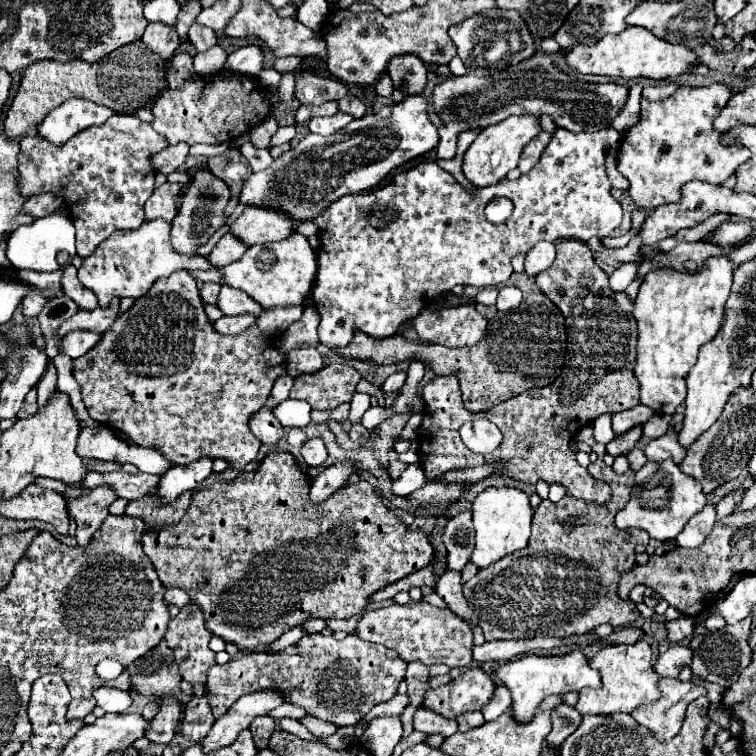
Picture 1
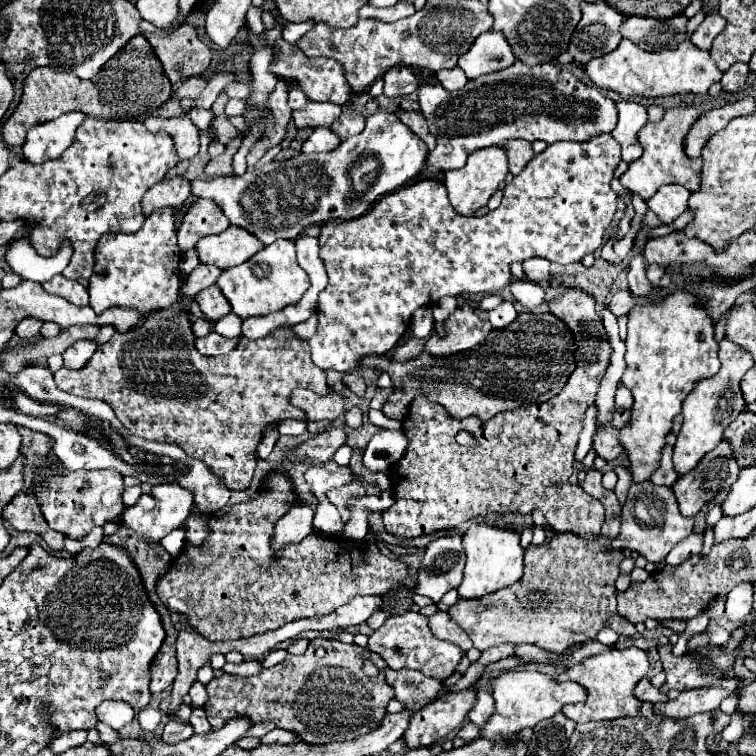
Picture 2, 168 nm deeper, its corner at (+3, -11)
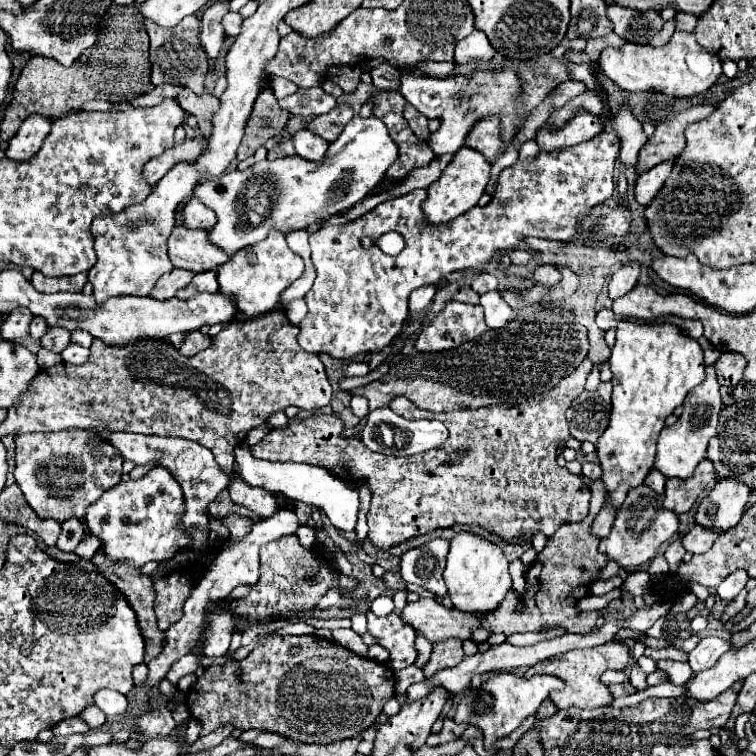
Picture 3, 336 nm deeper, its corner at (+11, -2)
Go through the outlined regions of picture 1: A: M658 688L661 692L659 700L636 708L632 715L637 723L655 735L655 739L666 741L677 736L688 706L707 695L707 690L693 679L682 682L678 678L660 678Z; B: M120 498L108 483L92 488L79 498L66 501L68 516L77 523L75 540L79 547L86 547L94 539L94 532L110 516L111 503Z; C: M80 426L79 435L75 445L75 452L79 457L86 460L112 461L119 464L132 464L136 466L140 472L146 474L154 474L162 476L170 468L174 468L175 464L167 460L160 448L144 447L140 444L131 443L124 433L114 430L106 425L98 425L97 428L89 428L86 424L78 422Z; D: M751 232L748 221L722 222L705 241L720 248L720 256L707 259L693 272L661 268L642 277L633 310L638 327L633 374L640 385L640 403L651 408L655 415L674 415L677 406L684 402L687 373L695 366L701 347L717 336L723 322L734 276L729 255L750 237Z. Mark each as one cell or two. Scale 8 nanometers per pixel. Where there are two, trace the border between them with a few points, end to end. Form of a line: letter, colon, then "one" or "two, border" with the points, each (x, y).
A: one
B: one
C: one
D: one

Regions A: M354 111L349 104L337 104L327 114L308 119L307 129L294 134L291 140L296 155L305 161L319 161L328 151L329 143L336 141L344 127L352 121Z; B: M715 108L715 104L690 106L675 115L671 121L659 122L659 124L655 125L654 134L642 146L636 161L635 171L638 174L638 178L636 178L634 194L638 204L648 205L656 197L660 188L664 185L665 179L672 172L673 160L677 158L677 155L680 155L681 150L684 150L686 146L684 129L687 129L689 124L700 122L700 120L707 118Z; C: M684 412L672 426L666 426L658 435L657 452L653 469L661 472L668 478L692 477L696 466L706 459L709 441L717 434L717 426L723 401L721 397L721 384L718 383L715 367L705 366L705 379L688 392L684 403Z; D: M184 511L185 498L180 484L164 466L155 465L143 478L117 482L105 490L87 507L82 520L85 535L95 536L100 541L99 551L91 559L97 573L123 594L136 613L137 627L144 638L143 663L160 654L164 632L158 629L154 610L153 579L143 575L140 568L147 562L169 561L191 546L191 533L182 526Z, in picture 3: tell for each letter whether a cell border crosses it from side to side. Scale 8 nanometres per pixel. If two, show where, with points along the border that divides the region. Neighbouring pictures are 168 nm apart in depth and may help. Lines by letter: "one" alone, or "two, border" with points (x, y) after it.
A: two, border (307, 129), (318, 135), (329, 142)
B: two, border (672, 161), (670, 159), (659, 161), (638, 175)
C: one
D: two, border (100, 550), (101, 555), (107, 561), (124, 562), (134, 568), (139, 568)

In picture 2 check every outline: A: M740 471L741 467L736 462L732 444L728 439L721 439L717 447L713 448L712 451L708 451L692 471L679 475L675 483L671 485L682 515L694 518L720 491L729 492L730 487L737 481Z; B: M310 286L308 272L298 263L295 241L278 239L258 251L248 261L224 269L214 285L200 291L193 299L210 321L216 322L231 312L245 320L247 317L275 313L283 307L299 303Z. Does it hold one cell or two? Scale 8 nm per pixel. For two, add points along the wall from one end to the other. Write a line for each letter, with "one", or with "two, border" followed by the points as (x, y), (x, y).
A: one
B: two, border (214, 284), (227, 300), (231, 311)

